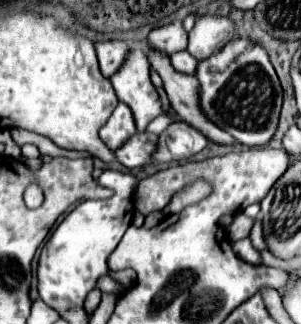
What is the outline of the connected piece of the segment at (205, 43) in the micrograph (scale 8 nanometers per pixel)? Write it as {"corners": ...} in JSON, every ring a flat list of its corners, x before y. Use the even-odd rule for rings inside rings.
{"corners":[[202,16,188,34,188,52,200,62,234,38,234,22,224,16]]}

